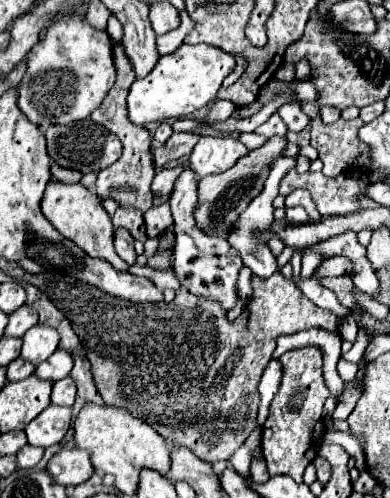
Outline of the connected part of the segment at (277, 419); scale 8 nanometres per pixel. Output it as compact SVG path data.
M304 346L280 356L282 384L270 404L270 414L262 426L262 456L270 474L286 474L302 482L304 468L318 456L324 424L322 406L330 394L322 376L322 350L318 346Z

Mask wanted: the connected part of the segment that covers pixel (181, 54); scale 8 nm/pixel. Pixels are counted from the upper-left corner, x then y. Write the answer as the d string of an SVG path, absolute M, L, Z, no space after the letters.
M182 44L176 52L158 60L154 70L140 80L134 80L128 94L128 116L134 124L162 122L168 118L182 118L194 110L208 106L216 100L222 80L234 70L236 58L212 44Z

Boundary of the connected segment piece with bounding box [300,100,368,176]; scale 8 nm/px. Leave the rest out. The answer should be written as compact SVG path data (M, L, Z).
M300 102L312 122L312 146L318 150L320 160L324 162L322 172L326 176L338 176L350 166L362 166L368 156L368 146L358 138L358 128L362 120L338 120L334 124L322 124L316 114L314 102Z

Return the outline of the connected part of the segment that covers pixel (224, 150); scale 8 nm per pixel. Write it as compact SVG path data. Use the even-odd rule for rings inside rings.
M202 136L192 150L190 168L196 172L198 178L204 178L208 174L220 174L232 168L246 152L248 148L236 138Z

